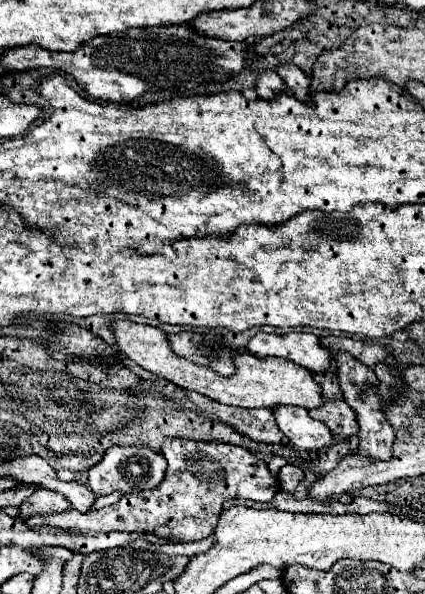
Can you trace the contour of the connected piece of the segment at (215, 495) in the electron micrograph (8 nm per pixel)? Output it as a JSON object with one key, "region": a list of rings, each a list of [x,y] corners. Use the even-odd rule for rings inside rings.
{"region":[[[168,437],[162,443],[162,453],[168,455],[168,473],[158,487],[124,495],[118,503],[88,511],[86,515],[70,509],[60,515],[30,517],[26,523],[32,527],[50,523],[52,527],[92,533],[144,531],[156,533],[158,537],[170,537],[174,541],[200,541],[214,531],[226,499],[242,497],[268,503],[278,493],[278,481],[268,471],[268,465],[248,449],[228,443],[204,443]]]}

